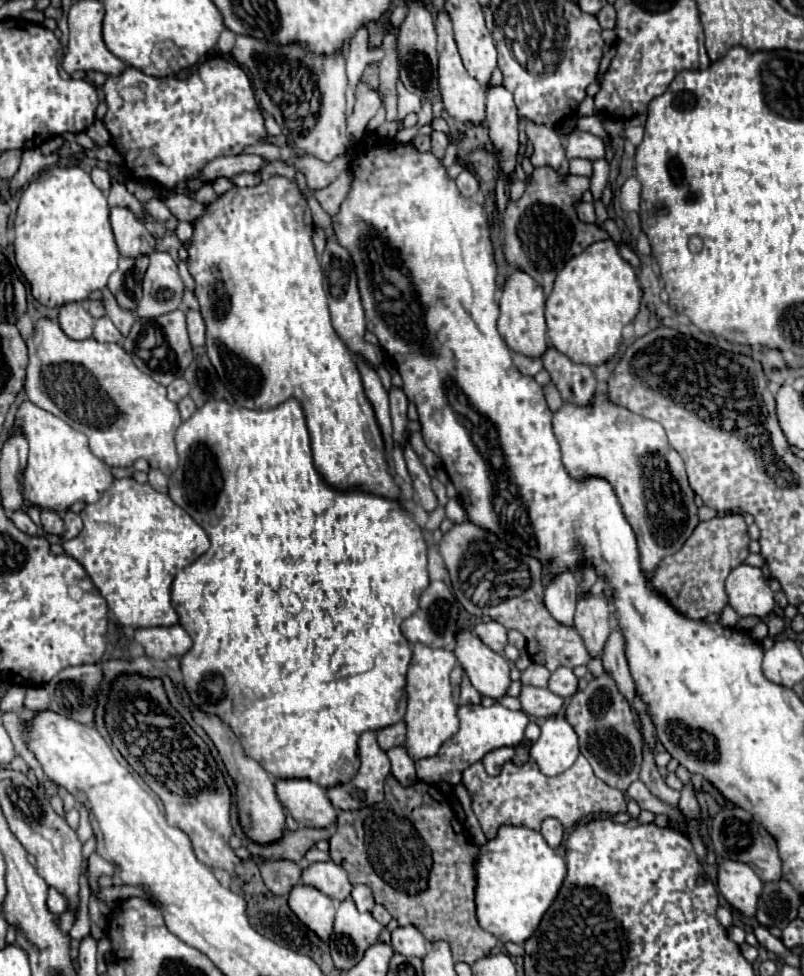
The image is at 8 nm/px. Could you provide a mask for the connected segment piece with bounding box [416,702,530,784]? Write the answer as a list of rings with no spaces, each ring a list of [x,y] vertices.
[[[492,704],[492,706],[462,706],[458,708],[458,720],[460,720],[460,730],[442,744],[436,756],[424,758],[416,762],[416,772],[418,780],[426,784],[438,784],[438,782],[448,782],[448,784],[458,784],[462,770],[478,760],[484,758],[490,750],[502,748],[502,746],[518,746],[524,740],[524,730],[528,726],[528,716],[522,710],[508,710],[502,704]]]

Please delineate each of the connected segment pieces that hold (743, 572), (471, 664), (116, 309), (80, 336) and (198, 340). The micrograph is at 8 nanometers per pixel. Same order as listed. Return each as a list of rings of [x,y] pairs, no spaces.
[[[740,564],[726,578],[728,604],[738,616],[758,616],[764,618],[774,608],[774,592],[766,584],[760,568]]]
[[[464,628],[458,632],[454,656],[468,674],[472,686],[482,696],[504,696],[510,684],[510,666],[504,656],[482,644],[482,640],[472,632],[472,628]]]
[[[104,288],[102,294],[104,294],[102,302],[104,302],[104,308],[106,308],[106,316],[108,316],[108,318],[114,322],[114,326],[122,332],[122,336],[126,336],[126,334],[130,332],[134,320],[136,320],[134,312],[120,308],[120,306],[116,304],[116,298],[112,296],[112,292],[110,292],[108,288]]]
[[[78,302],[64,304],[60,308],[58,322],[60,322],[64,334],[74,338],[74,340],[86,340],[92,336],[92,330],[94,330],[94,318]]]
[[[186,310],[186,318],[188,318],[188,334],[190,334],[192,346],[204,346],[206,326],[204,326],[200,312],[198,310]]]

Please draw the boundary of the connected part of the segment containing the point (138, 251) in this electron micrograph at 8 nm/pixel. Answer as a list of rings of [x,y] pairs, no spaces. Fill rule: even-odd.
[[[118,206],[112,208],[110,222],[112,222],[120,256],[130,256],[130,258],[148,256],[156,250],[154,236],[128,208],[118,208]]]

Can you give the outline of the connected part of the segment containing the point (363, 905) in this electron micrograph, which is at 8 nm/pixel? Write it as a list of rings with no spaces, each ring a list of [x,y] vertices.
[[[364,884],[354,886],[352,898],[354,898],[356,908],[358,908],[360,912],[370,912],[370,910],[374,908],[374,896],[372,896],[372,890],[370,890],[368,886],[364,886]]]

